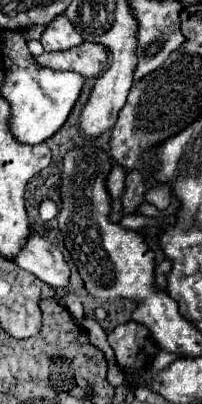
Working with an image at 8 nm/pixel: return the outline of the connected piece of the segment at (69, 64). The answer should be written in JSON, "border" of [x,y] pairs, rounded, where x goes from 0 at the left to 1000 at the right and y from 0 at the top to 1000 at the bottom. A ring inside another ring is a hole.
{"border":[[[406,106],[337,126],[287,131],[208,131],[178,151],[208,166],[267,176],[356,176],[416,191],[465,191],[525,166],[525,116],[485,106]]]}

